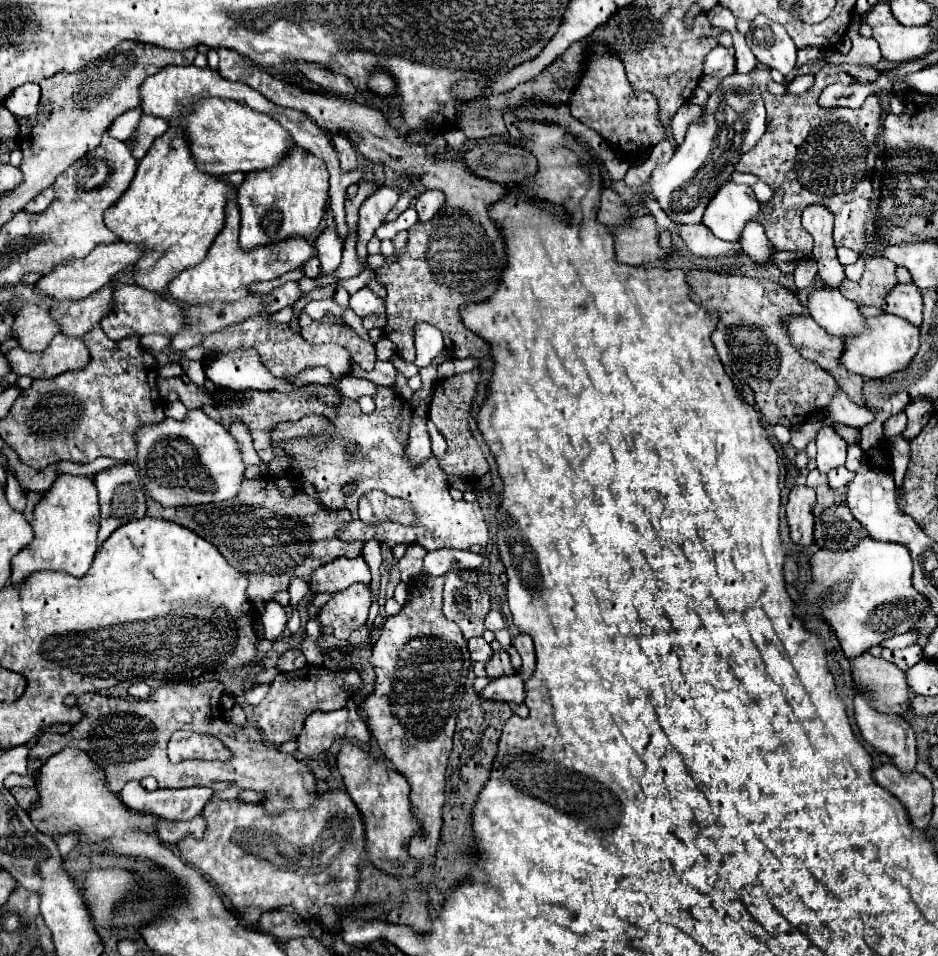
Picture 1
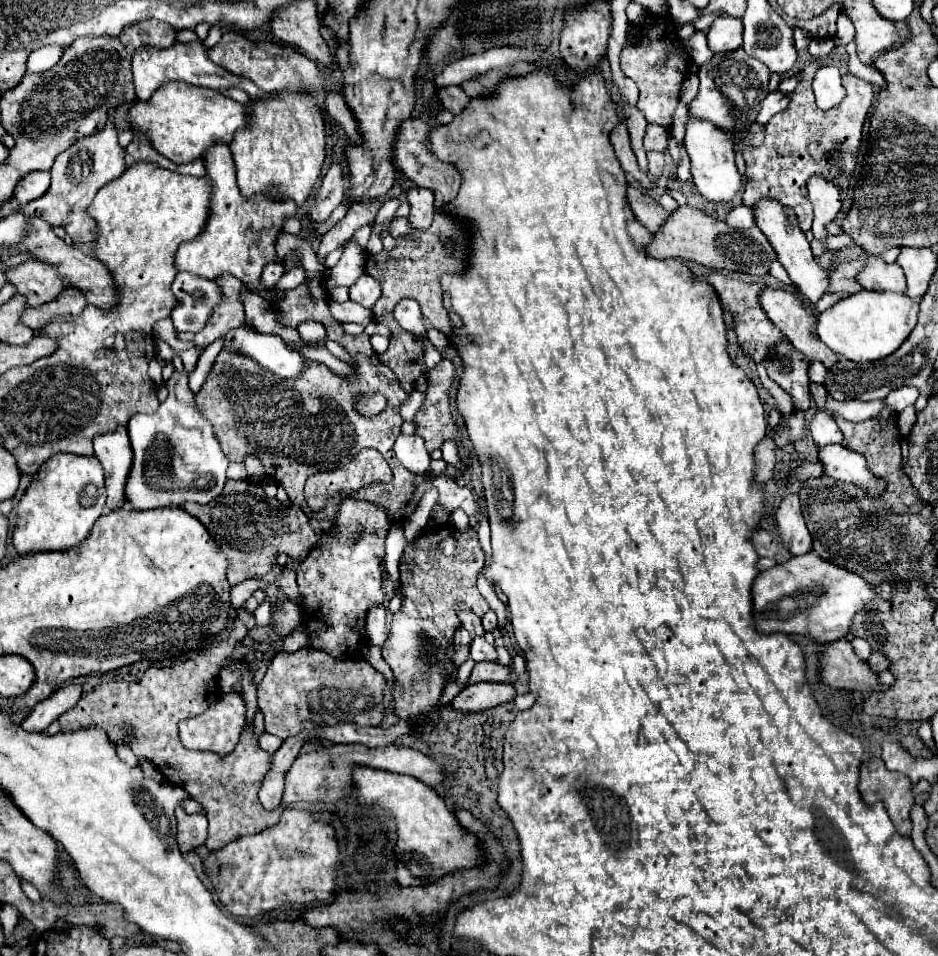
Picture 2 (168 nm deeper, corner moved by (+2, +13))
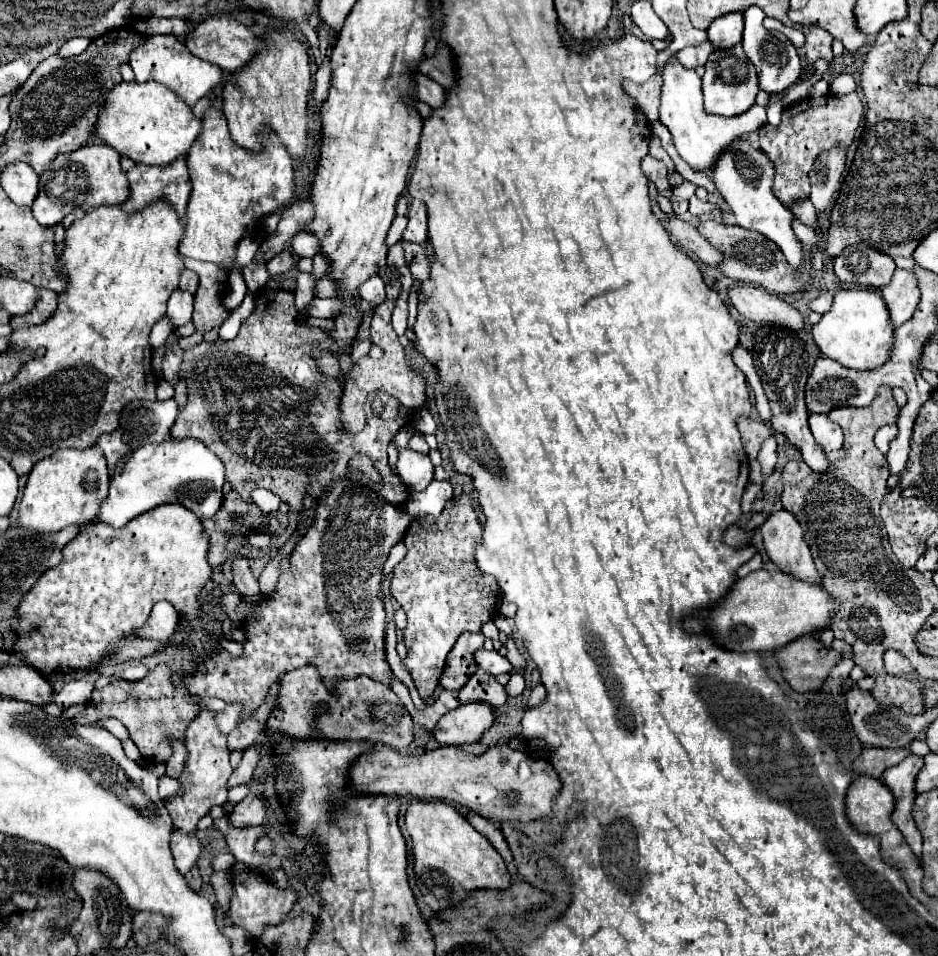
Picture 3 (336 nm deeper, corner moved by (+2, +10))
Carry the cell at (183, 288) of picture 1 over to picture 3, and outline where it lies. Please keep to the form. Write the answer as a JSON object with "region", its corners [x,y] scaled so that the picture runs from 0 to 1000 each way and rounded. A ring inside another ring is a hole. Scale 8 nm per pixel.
{"region":[[[230,112],[220,114],[215,122],[215,143],[207,147],[198,162],[205,202],[198,217],[198,235],[192,252],[192,265],[211,273],[239,275],[249,269],[249,256],[275,240],[279,225],[305,219],[313,204],[313,179],[309,160],[288,143],[284,160],[262,160],[249,152],[239,118]]]}

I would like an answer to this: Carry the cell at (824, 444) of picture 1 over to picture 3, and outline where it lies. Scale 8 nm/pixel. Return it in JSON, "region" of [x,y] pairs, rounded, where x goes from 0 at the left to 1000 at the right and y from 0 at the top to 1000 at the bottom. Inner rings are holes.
{"region":[[[866,432],[864,434],[864,451],[866,451],[870,463],[876,465],[876,470],[881,474],[893,472],[898,468],[898,461],[900,461],[898,449],[893,445],[889,445],[883,438],[883,434],[870,434],[870,432]]]}

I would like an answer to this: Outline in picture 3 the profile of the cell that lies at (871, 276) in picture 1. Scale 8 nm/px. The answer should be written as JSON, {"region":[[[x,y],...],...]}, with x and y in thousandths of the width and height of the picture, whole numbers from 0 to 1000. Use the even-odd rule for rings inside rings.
{"region":[[[876,306],[874,311],[870,311],[870,313],[866,313],[864,317],[861,317],[861,321],[864,321],[864,325],[870,325],[870,327],[881,327],[885,321],[887,321],[887,309],[885,306]]]}

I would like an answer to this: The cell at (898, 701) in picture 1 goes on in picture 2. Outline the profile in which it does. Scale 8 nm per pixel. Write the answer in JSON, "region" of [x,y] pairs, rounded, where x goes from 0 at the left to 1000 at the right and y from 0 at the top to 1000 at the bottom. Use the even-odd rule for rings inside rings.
{"region":[[[902,667],[883,674],[874,684],[874,709],[889,720],[917,722],[923,726],[940,722],[936,703],[913,686]]]}

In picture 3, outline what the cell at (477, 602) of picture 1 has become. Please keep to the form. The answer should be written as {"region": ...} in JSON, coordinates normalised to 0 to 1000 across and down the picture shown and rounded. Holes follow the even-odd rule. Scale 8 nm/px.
{"region":[[[493,662],[484,673],[484,679],[475,687],[475,698],[469,708],[469,719],[478,723],[488,723],[507,704],[505,681],[514,679],[514,662]]]}

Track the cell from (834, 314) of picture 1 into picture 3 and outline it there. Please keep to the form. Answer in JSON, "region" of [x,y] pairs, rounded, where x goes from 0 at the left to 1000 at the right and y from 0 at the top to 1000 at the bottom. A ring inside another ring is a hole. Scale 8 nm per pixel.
{"region":[[[789,143],[789,147],[783,147],[783,152],[774,156],[774,160],[770,160],[770,164],[765,164],[765,168],[761,171],[759,187],[772,210],[783,221],[785,233],[793,240],[812,244],[814,248],[825,252],[838,267],[840,275],[853,283],[857,267],[855,267],[855,254],[849,250],[844,242],[846,225],[823,202],[825,171],[810,158],[810,154],[802,152],[800,143]]]}

